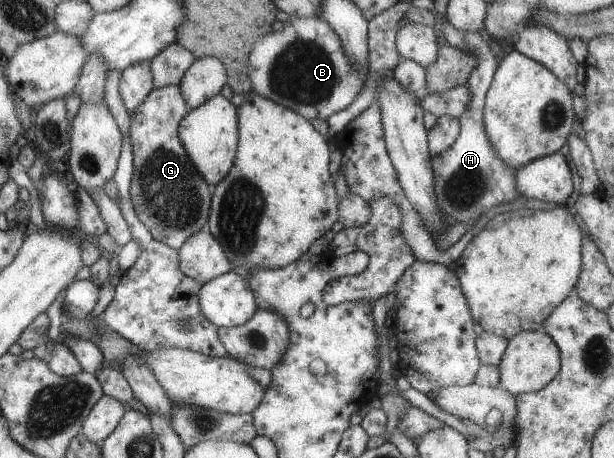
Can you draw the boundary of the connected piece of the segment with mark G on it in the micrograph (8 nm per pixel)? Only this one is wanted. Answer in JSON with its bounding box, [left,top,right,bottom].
[130,85,213,250]

